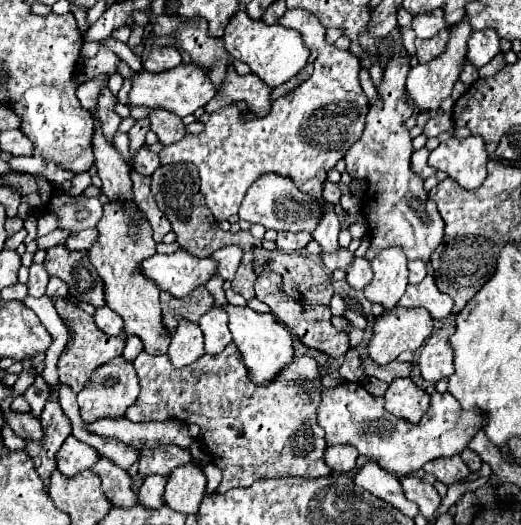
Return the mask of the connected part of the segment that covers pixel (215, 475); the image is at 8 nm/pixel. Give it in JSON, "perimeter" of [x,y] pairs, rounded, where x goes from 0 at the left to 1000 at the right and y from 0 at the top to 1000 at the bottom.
{"perimeter":[[[370,876],[370,884],[378,884],[393,899],[393,907],[397,907],[397,937],[409,941],[413,930],[420,926],[420,918],[424,918],[424,895],[413,884],[390,884],[382,876]]]}

